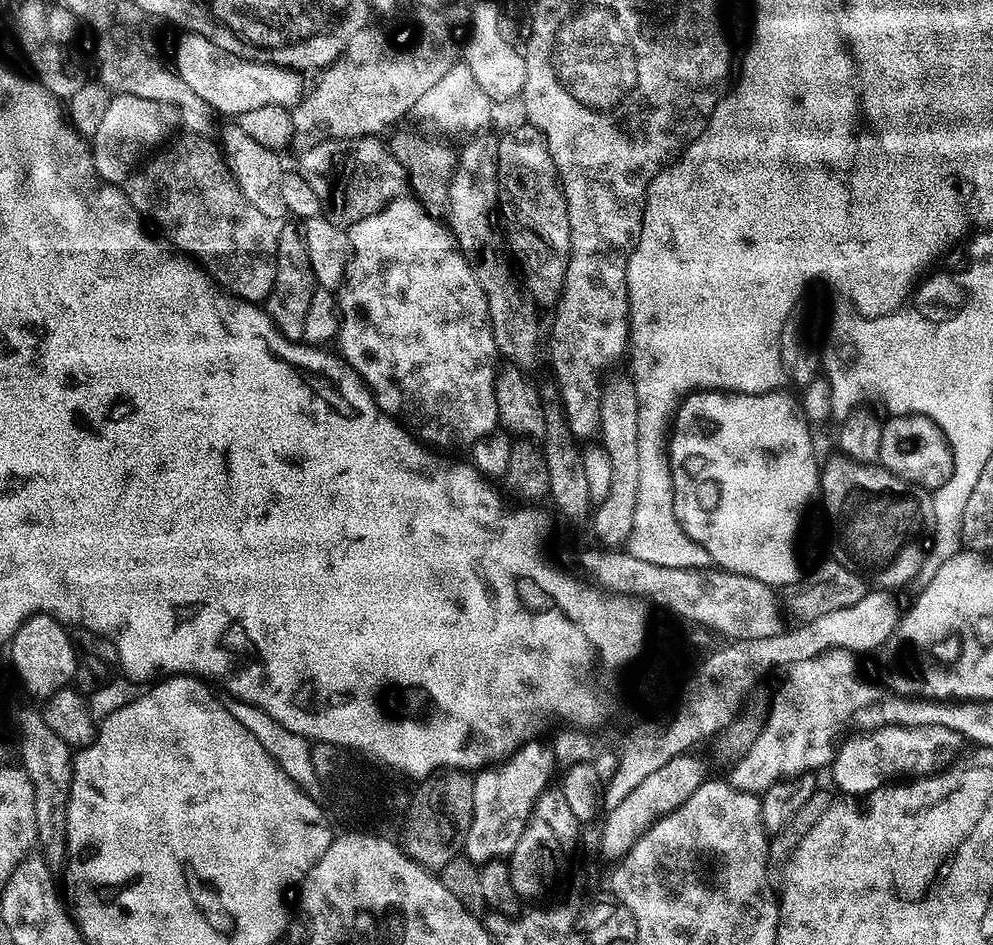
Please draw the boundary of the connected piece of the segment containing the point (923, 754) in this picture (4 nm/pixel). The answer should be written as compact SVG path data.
M888 725L866 732L866 735L854 738L845 745L843 743L833 757L830 773L841 793L861 796L893 780L935 776L957 759L955 756L965 744L963 736L954 730L946 730L946 726L904 728Z

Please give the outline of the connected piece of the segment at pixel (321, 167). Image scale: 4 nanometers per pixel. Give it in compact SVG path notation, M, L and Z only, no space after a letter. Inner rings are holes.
M376 136L356 140L324 140L320 145L307 149L298 164L298 170L310 182L314 194L326 201L329 222L342 229L381 212L394 199L400 188L405 169L396 160L391 147ZM329 204L329 208L328 208Z

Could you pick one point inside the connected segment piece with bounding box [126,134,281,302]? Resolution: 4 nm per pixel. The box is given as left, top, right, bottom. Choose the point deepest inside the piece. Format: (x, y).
(189, 192)

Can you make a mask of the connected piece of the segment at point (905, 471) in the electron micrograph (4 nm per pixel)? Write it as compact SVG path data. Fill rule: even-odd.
M892 416L883 421L879 463L888 471L925 490L935 490L948 481L952 472L952 451L933 420L925 416Z

